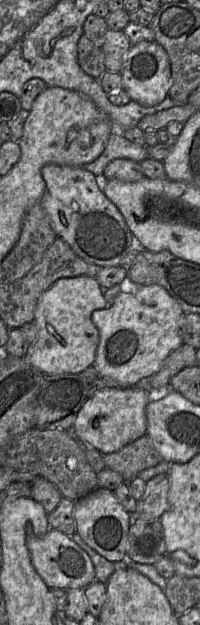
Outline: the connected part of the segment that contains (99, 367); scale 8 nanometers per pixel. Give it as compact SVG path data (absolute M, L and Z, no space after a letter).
M142 285L136 293L121 292L113 302L104 309L92 313L92 322L100 334L94 366L101 377L115 381L122 388L135 387L145 382L162 366L164 360L182 346L181 320L184 311L180 304L160 285Z

